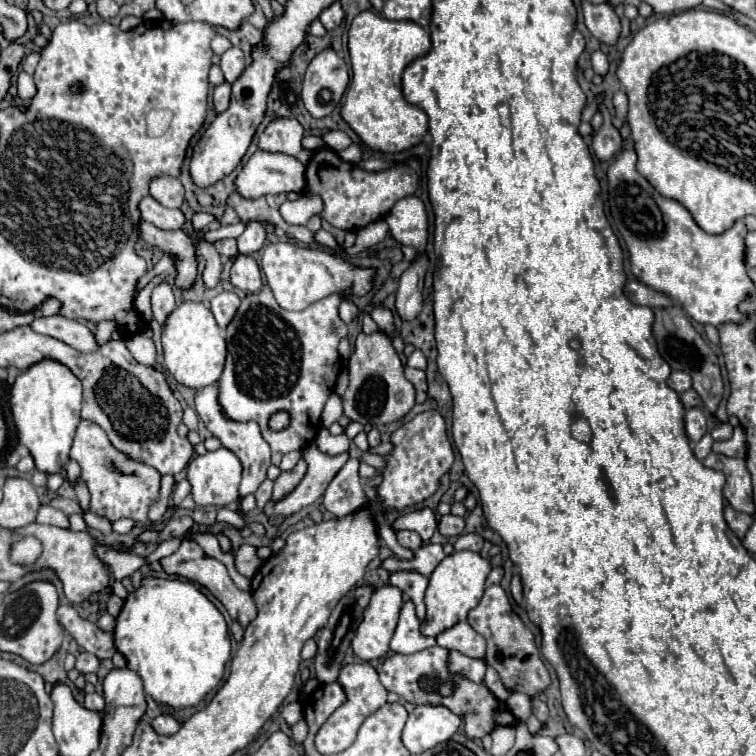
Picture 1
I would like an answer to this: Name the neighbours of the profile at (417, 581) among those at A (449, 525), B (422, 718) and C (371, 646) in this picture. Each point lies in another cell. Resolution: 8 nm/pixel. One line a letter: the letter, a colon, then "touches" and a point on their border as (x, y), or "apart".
A: apart
B: apart
C: touches (399, 589)

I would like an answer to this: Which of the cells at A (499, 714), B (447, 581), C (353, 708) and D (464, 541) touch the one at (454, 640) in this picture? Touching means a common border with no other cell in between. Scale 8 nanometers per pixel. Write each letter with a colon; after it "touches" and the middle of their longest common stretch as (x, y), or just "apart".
A: touches (443, 647)
B: touches (451, 627)
C: apart
D: apart

